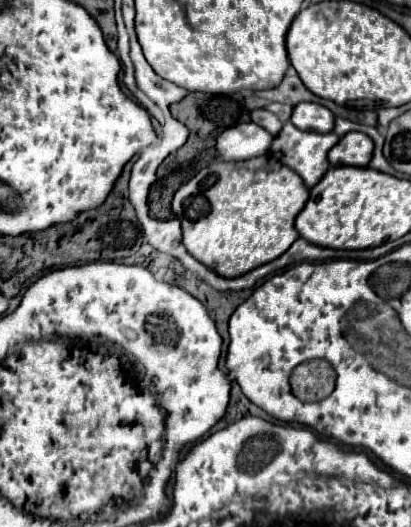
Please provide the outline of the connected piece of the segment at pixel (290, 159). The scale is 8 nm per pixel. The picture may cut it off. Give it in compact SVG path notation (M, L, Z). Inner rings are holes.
M287 122L281 134L275 136L271 154L277 156L285 166L295 170L311 188L327 172L327 152L335 146L337 140L339 136L335 132L305 132Z

